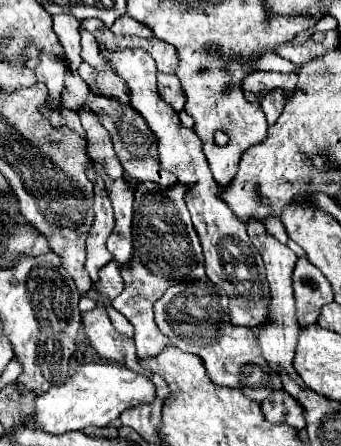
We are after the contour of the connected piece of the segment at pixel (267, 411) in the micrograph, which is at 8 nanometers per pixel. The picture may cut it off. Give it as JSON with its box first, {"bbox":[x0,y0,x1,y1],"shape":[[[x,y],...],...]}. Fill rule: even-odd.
{"bbox":[260,391,306,429],"shape":[[[274,391],[274,395],[264,399],[260,403],[260,407],[264,411],[264,417],[270,423],[288,423],[294,429],[306,427],[302,405],[292,395],[288,395],[286,391]]]}

